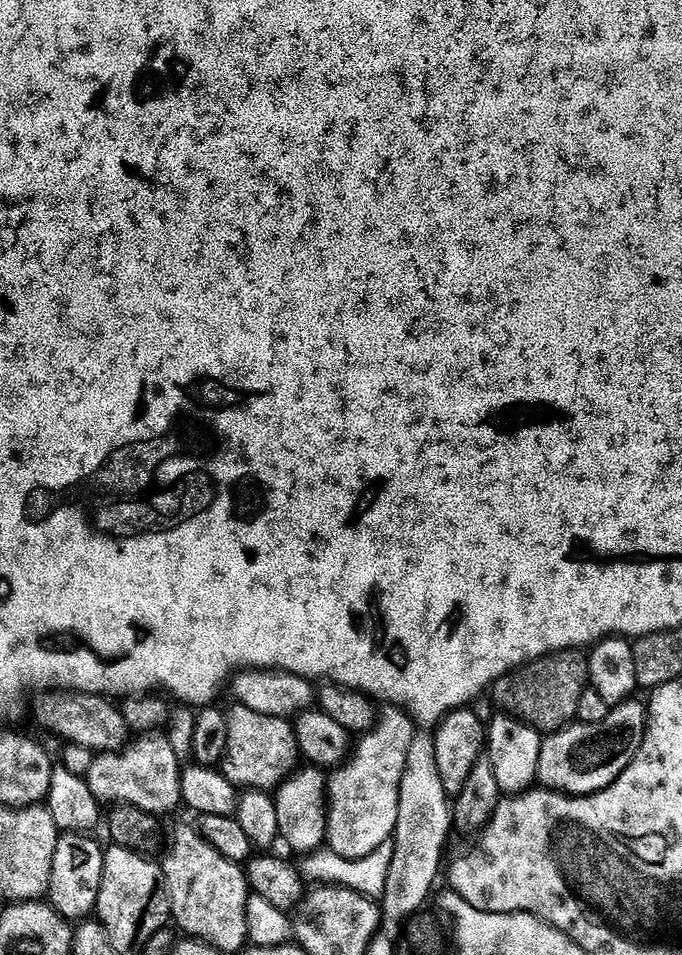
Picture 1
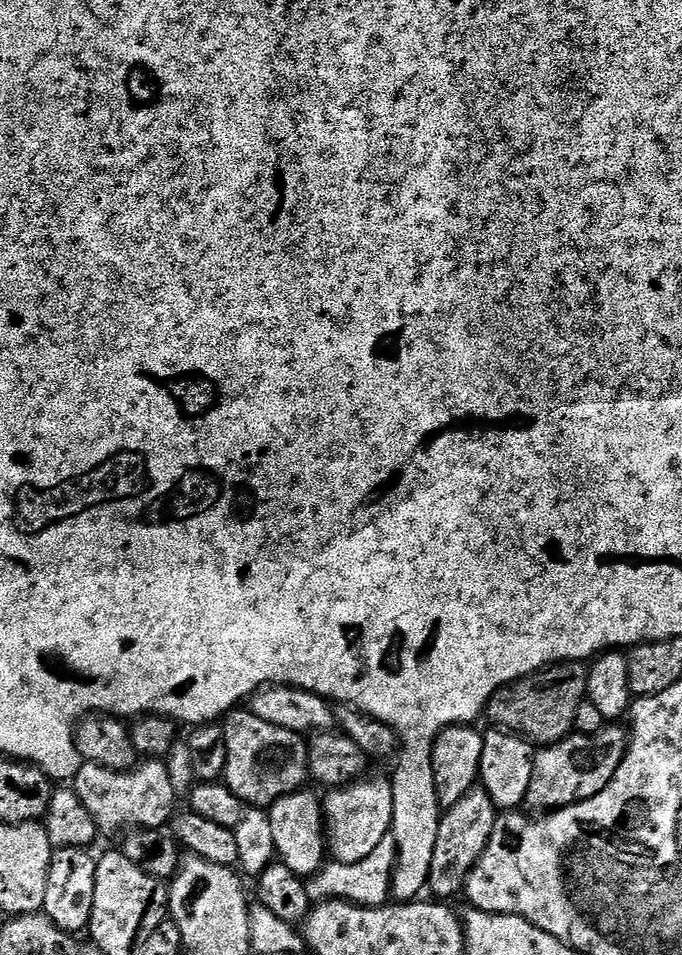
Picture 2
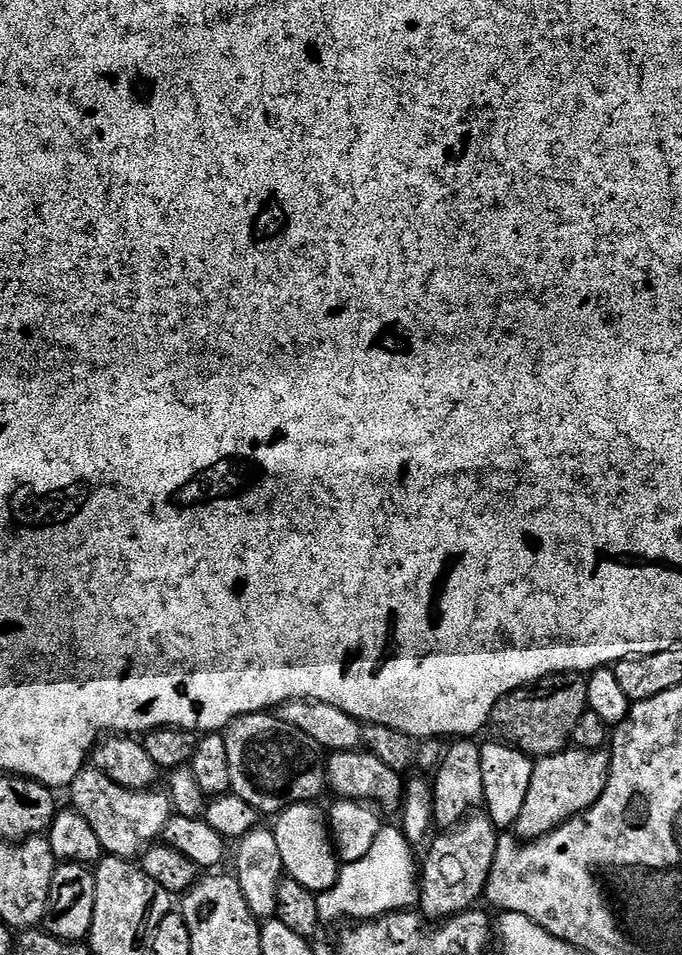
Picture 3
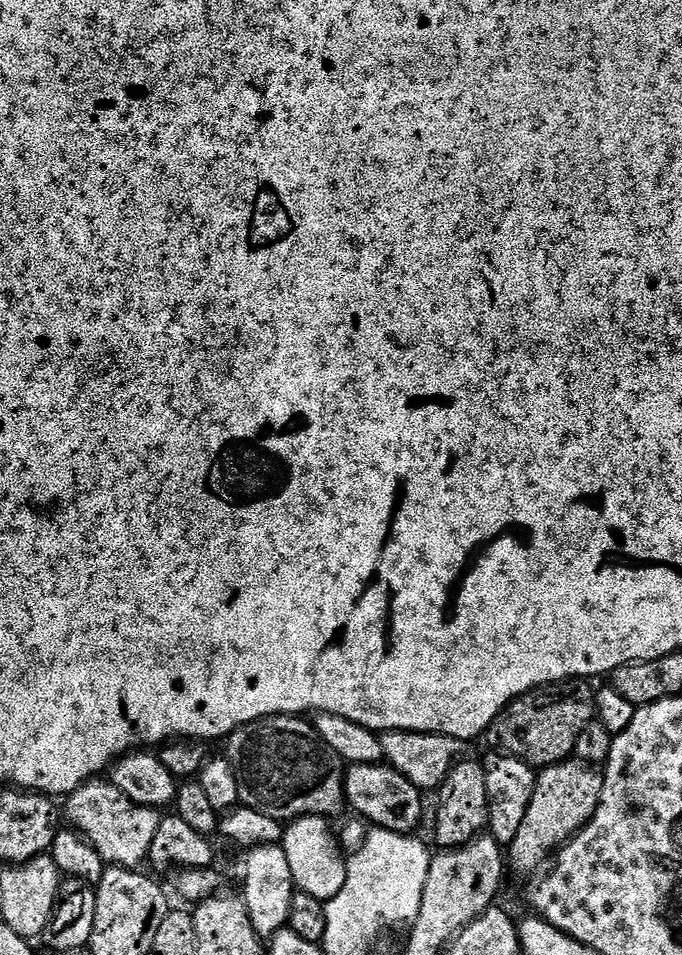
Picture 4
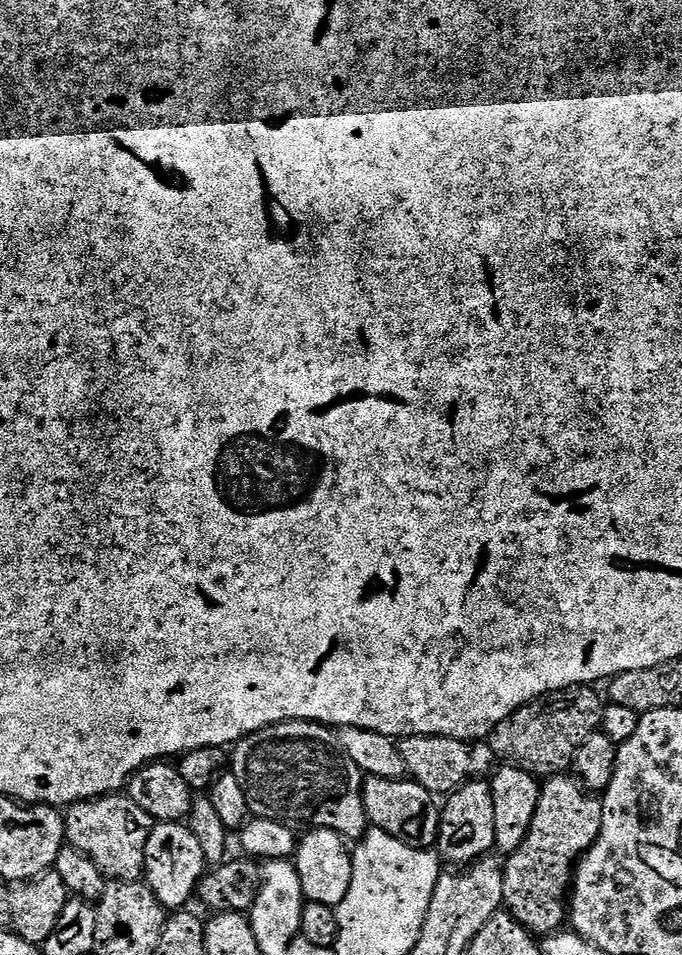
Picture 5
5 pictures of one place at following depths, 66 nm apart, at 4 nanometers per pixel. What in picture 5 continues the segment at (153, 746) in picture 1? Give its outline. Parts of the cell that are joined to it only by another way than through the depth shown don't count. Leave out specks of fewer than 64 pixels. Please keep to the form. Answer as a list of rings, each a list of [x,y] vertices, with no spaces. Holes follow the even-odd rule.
[[[126,794],[98,796],[94,800],[80,800],[67,805],[64,812],[64,839],[78,849],[102,874],[112,882],[136,882],[144,874],[146,838],[154,821],[138,802]]]

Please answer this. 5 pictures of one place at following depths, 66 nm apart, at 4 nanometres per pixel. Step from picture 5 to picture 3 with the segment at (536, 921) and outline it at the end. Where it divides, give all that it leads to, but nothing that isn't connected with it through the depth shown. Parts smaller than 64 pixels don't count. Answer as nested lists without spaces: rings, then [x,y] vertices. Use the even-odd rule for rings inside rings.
[[[575,746],[554,754],[539,757],[532,765],[530,791],[526,794],[526,806],[514,825],[514,832],[521,841],[541,840],[568,820],[575,820],[587,808],[593,808],[608,785],[610,756],[607,751],[591,752]]]

